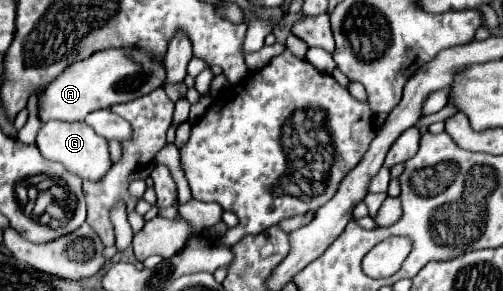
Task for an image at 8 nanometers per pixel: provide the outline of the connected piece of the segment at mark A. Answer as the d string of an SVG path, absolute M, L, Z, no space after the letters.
M107 50L107 52L95 52L95 56L75 62L67 66L65 72L61 72L47 88L39 94L39 120L85 120L85 116L99 108L111 108L113 104L131 102L143 94L149 94L157 90L165 80L165 68L161 62L147 56L147 52L141 50Z

